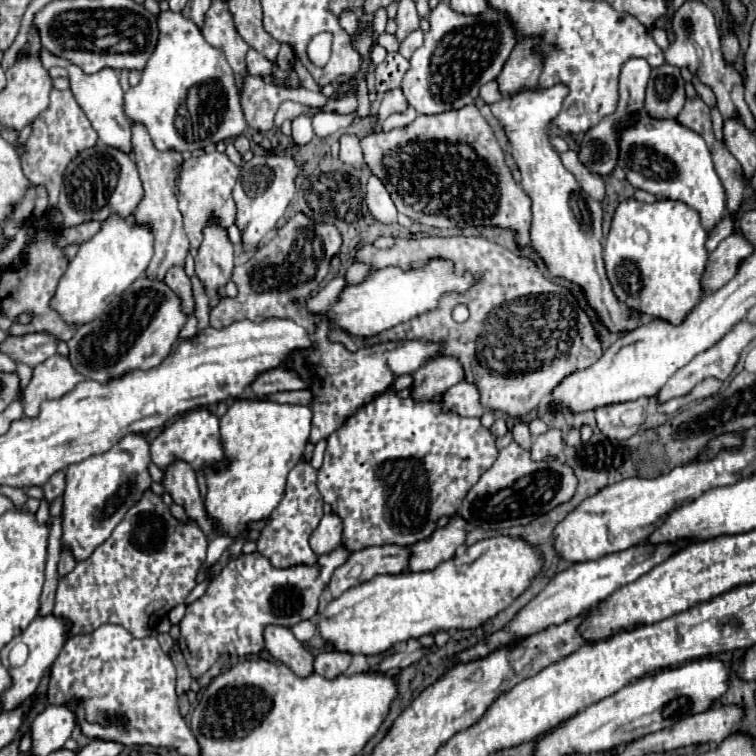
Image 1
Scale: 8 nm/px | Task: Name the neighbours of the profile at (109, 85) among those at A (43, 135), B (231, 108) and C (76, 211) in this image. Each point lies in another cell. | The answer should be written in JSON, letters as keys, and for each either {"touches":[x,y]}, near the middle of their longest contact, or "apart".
{"A":{"touches":[84,113]},"B":{"touches":[123,108]},"C":{"touches":[114,147]}}

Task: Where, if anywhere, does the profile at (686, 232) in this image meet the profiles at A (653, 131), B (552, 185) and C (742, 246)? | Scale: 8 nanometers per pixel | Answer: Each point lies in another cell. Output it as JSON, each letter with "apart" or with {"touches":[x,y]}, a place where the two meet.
{"A":{"touches":[690,207]},"B":{"touches":[608,278]},"C":{"touches":[704,274]}}

